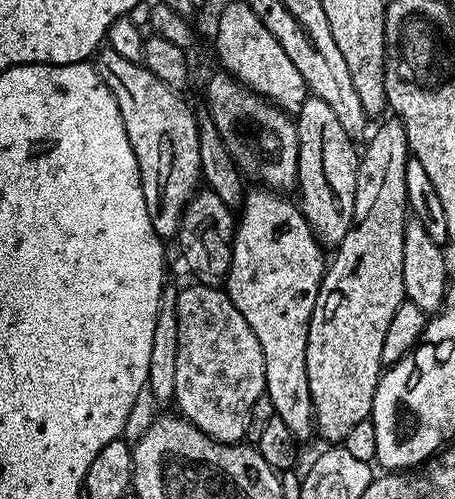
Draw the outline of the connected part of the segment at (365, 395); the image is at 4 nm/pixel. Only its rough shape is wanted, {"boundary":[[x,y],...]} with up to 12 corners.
{"boundary":[[408,128],[363,148],[306,337],[314,431],[369,418],[406,302]]}

